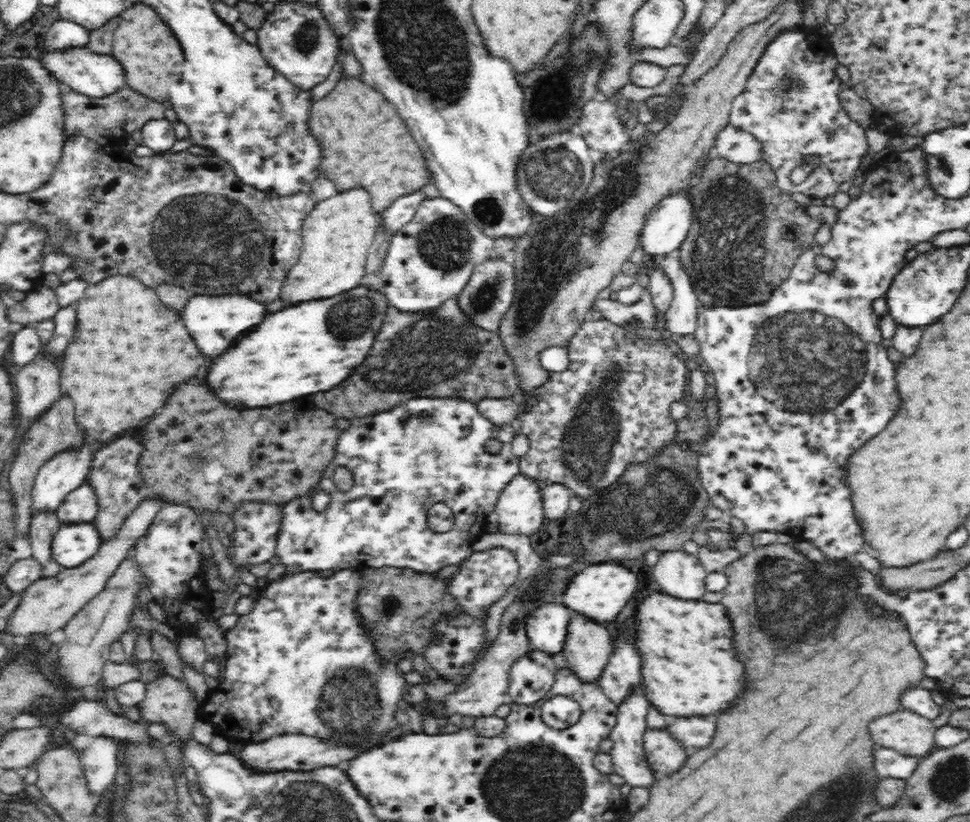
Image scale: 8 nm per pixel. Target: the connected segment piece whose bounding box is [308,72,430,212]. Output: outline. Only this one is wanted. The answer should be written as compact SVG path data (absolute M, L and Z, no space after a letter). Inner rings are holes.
M362 72L357 75L343 73L340 80L334 82L334 86L328 94L316 99L310 112L310 118L308 118L308 126L312 128L316 137L321 138L320 142L323 145L322 174L336 184L338 190L356 185L362 185L368 189L372 207L377 212L384 212L398 196L430 182L424 155L415 138L412 138L410 130L406 128L404 120L398 116L396 108L380 92L376 92L370 86Z

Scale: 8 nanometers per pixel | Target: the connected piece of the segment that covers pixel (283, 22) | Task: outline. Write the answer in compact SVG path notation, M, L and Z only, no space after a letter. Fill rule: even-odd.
M288 2L276 4L275 10L267 14L266 20L257 28L257 31L258 46L268 62L276 69L280 69L288 80L304 89L312 89L326 80L334 64L336 51L340 48L340 44L344 44L342 39L334 36L333 30L326 24L318 7L305 6L305 4Z

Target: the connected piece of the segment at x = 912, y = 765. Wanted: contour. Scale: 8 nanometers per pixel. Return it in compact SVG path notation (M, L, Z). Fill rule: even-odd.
M880 748L875 755L875 771L881 778L908 779L922 762L918 756L909 756L892 748Z

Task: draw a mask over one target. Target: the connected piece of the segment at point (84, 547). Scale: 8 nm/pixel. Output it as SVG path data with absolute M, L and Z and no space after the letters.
M91 523L61 525L50 541L52 558L64 568L84 564L101 545Z

